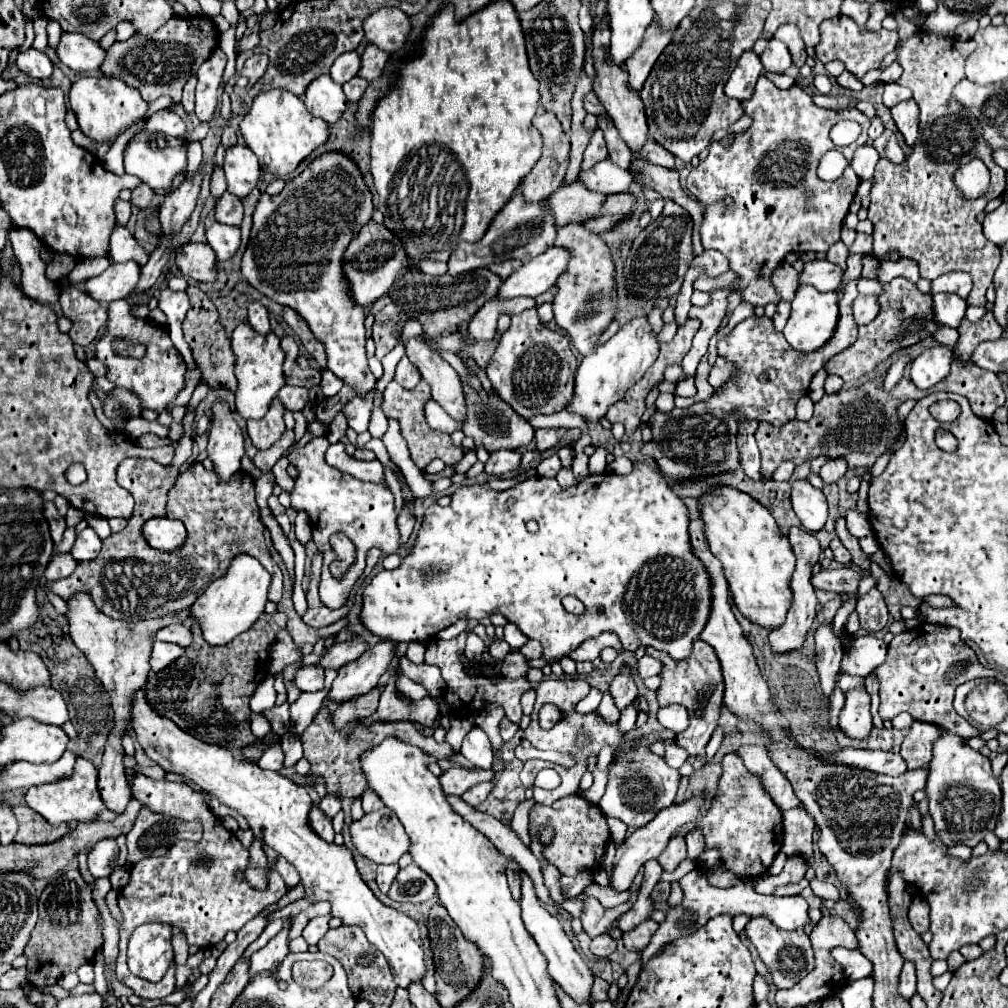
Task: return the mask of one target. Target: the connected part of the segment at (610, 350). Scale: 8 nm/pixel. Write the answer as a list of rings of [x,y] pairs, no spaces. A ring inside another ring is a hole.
[[[635,317],[633,321],[623,325],[619,333],[611,337],[605,345],[597,347],[591,355],[583,357],[575,375],[577,377],[575,391],[571,395],[569,405],[565,405],[565,411],[581,415],[587,423],[603,419],[607,409],[613,403],[617,403],[625,395],[625,391],[645,375],[645,371],[657,359],[657,353],[659,343],[657,337],[651,333],[647,317]]]

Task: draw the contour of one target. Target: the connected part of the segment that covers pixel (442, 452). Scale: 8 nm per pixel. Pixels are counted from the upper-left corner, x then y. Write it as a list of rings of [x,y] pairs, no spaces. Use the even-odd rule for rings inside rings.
[[[395,379],[387,385],[385,393],[383,393],[383,403],[381,403],[381,411],[385,413],[387,419],[397,419],[401,425],[401,435],[409,445],[411,451],[411,459],[415,461],[415,465],[419,469],[425,469],[433,459],[441,459],[445,461],[445,465],[455,465],[461,457],[463,451],[457,449],[447,433],[439,433],[429,429],[429,425],[425,423],[425,415],[423,415],[423,405],[427,403],[427,399],[431,399],[431,389],[425,381],[421,381],[415,389],[403,389]]]

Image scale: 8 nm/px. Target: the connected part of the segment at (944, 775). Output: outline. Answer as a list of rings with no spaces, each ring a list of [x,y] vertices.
[[[941,729],[941,737],[933,745],[933,759],[929,761],[929,777],[927,777],[927,795],[929,795],[929,813],[935,821],[935,833],[945,845],[969,845],[975,847],[979,841],[983,841],[989,833],[993,833],[997,825],[997,817],[1001,815],[1001,785],[991,773],[991,761],[989,757],[981,755],[979,751],[971,749],[967,743],[963,743],[961,737]]]

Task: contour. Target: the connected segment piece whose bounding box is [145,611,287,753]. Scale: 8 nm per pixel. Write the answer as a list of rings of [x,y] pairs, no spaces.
[[[263,613],[257,623],[237,639],[237,643],[231,641],[229,645],[209,645],[201,637],[201,629],[191,625],[193,645],[189,645],[169,669],[163,669],[161,673],[151,671],[147,677],[145,697],[151,709],[161,717],[171,719],[185,733],[207,743],[223,745],[233,753],[255,743],[257,737],[249,727],[249,697],[269,673],[269,649],[285,625],[285,613]]]

